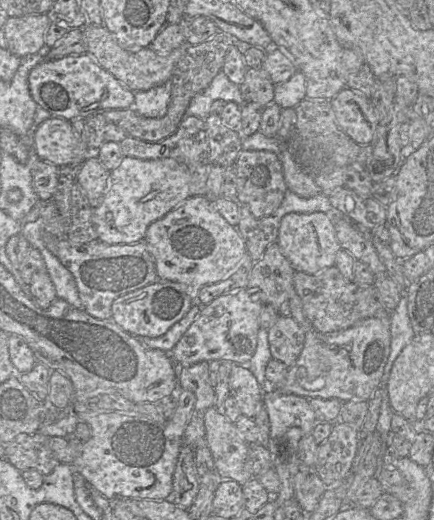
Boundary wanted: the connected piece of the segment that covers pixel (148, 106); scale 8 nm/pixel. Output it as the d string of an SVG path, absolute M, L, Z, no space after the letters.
M169 80L149 90L135 92L135 99L131 109L146 118L161 118L168 111L170 96Z

